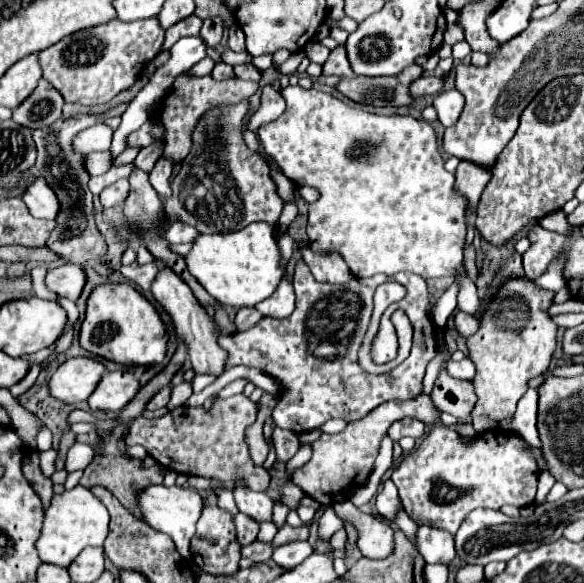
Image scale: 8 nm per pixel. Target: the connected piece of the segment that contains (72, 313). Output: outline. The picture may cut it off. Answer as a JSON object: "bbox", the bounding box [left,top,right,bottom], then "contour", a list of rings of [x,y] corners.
{"bbox":[59,297,79,335],"contour":[[[59,297],[59,303],[64,308],[67,313],[68,321],[62,332],[62,335],[65,334],[68,330],[71,329],[73,323],[78,319],[79,312],[74,302],[65,299],[63,297]]]}

